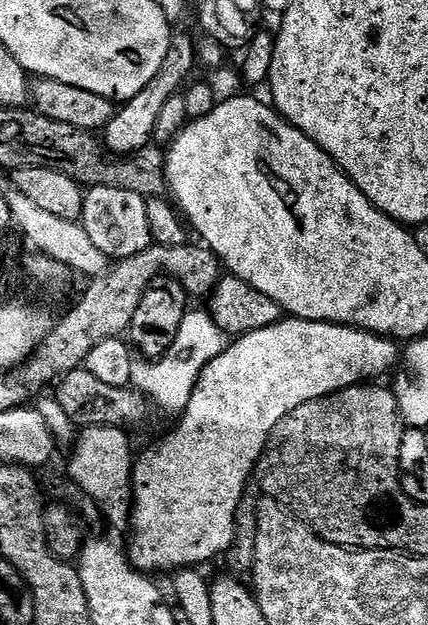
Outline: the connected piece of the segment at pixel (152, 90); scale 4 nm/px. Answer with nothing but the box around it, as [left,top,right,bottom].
[102,33,197,156]

